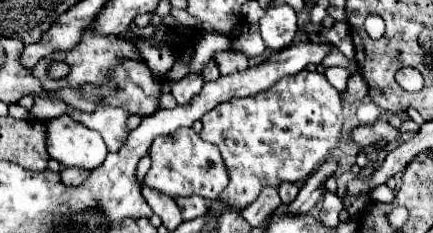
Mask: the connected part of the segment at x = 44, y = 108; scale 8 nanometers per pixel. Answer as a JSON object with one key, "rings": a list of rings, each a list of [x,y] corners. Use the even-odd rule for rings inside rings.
{"rings":[[[34,96],[34,106],[30,110],[30,114],[36,118],[36,120],[50,120],[50,118],[58,118],[62,114],[68,112],[68,106],[62,102],[62,100],[52,100],[48,96],[40,98],[40,96]]]}

